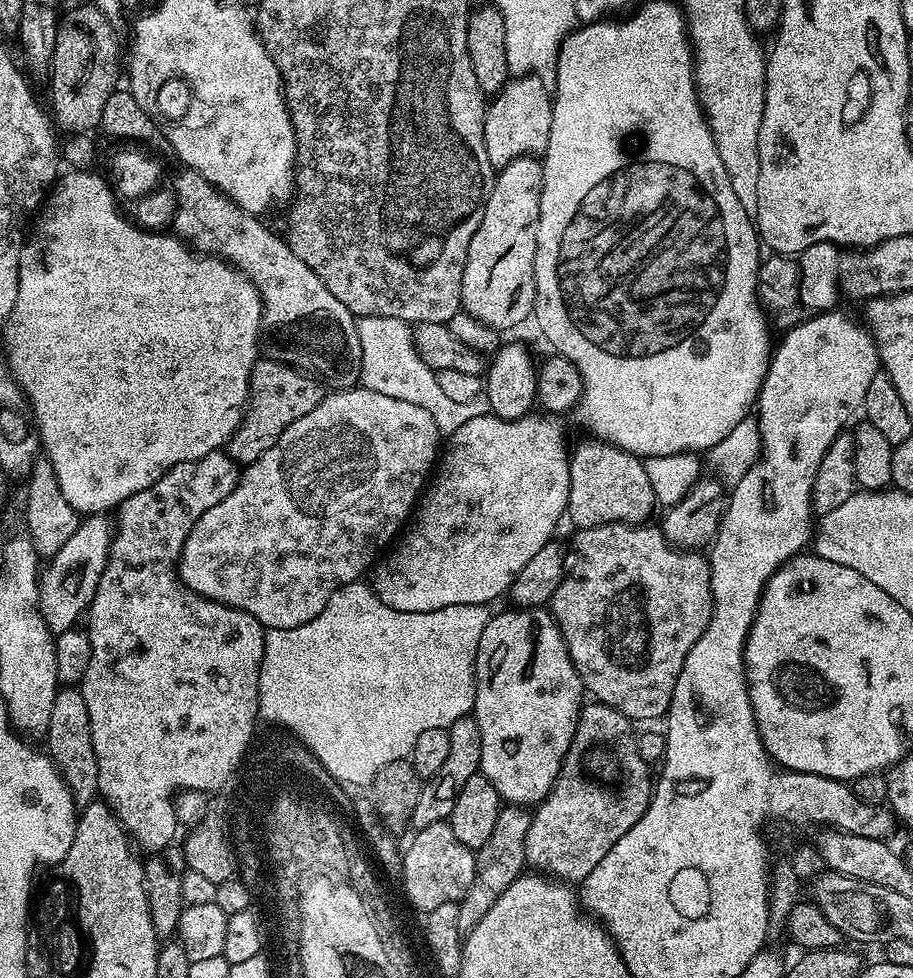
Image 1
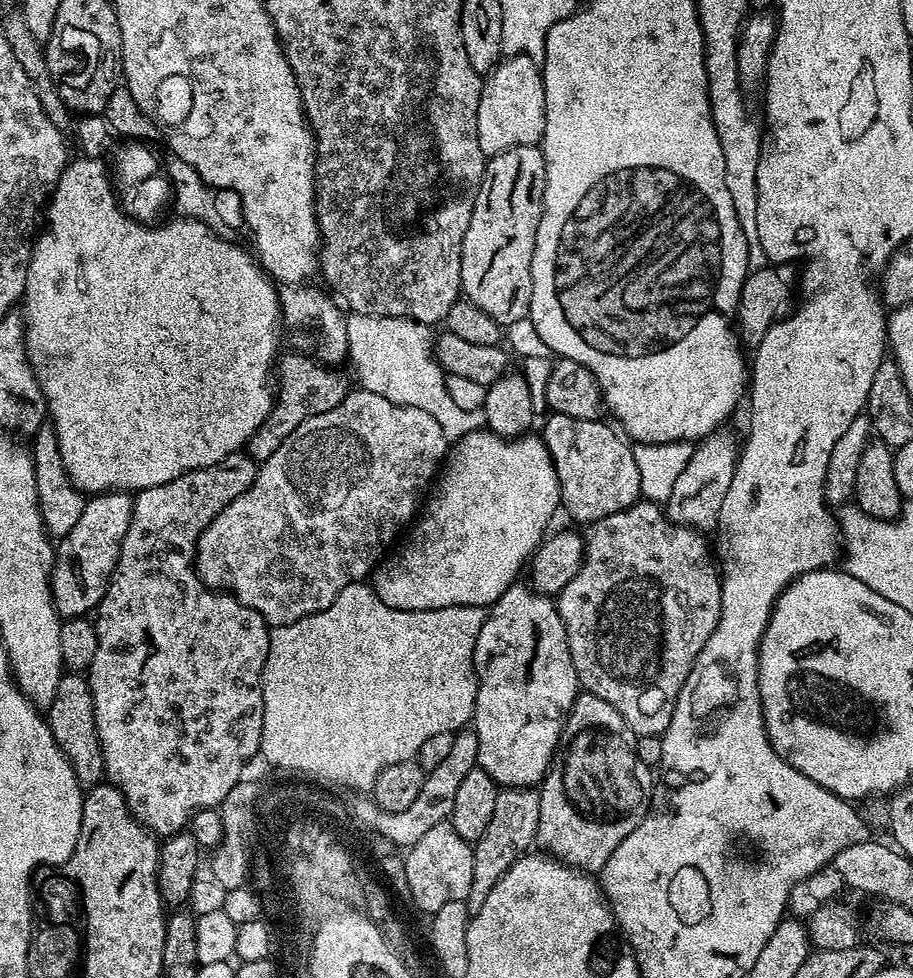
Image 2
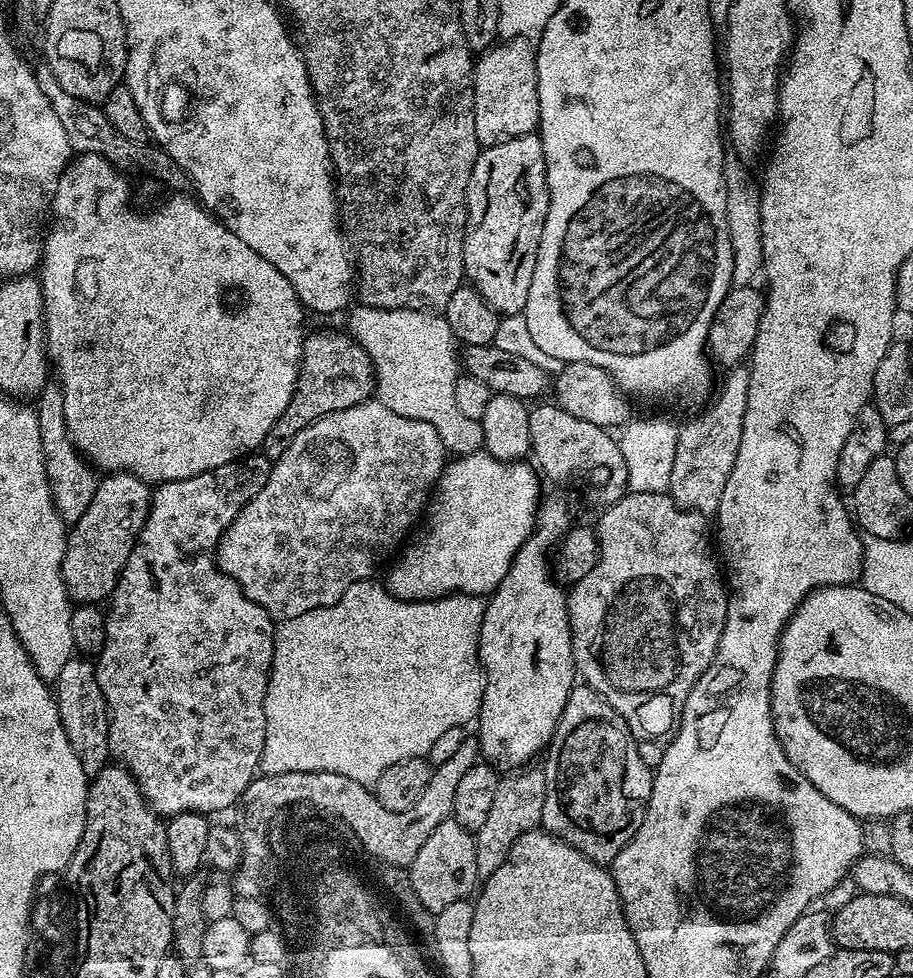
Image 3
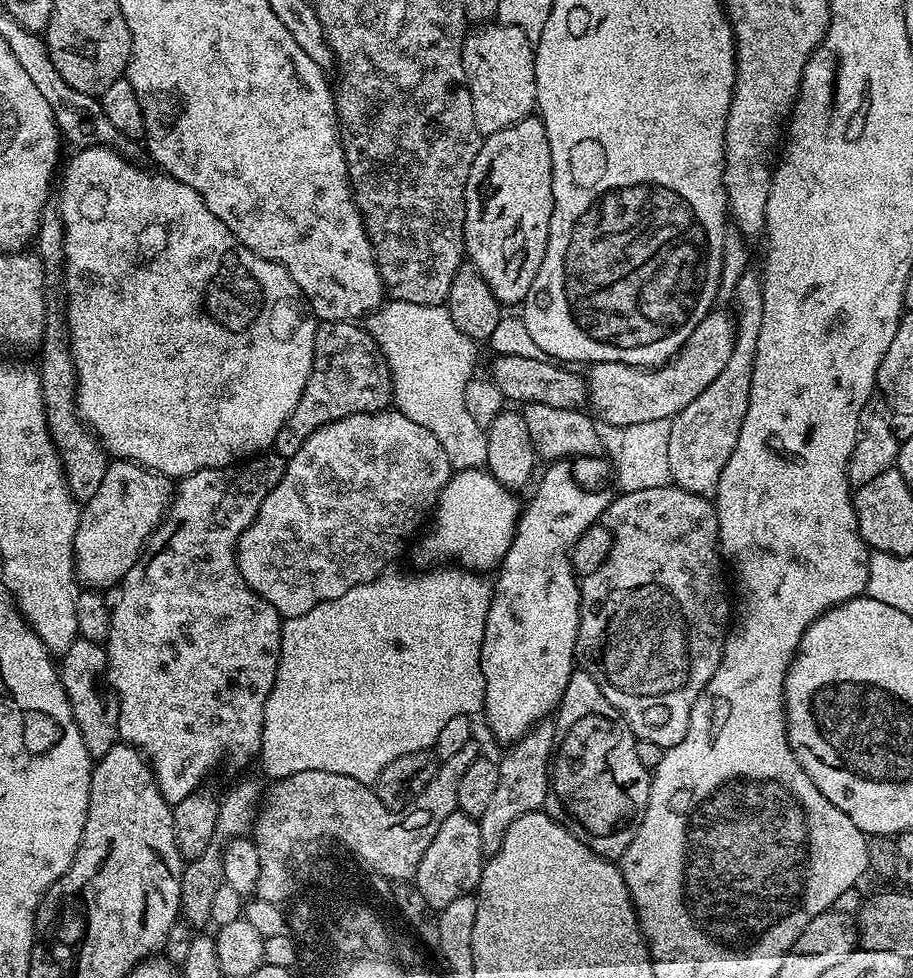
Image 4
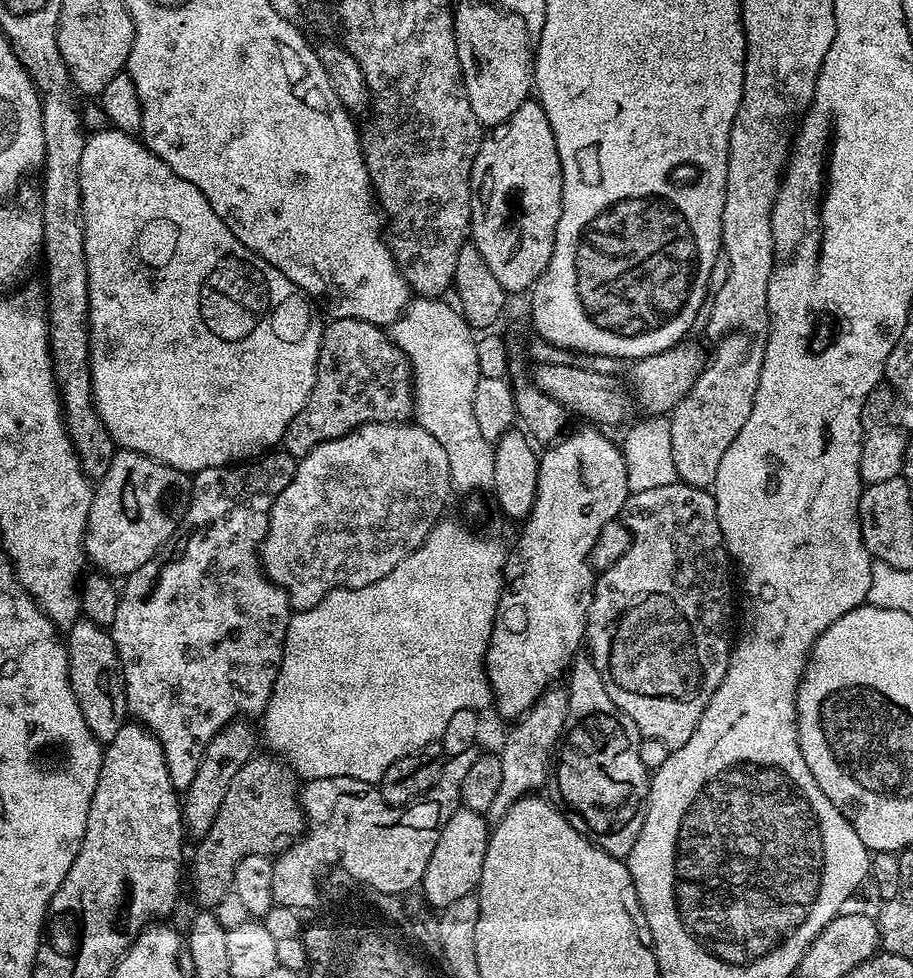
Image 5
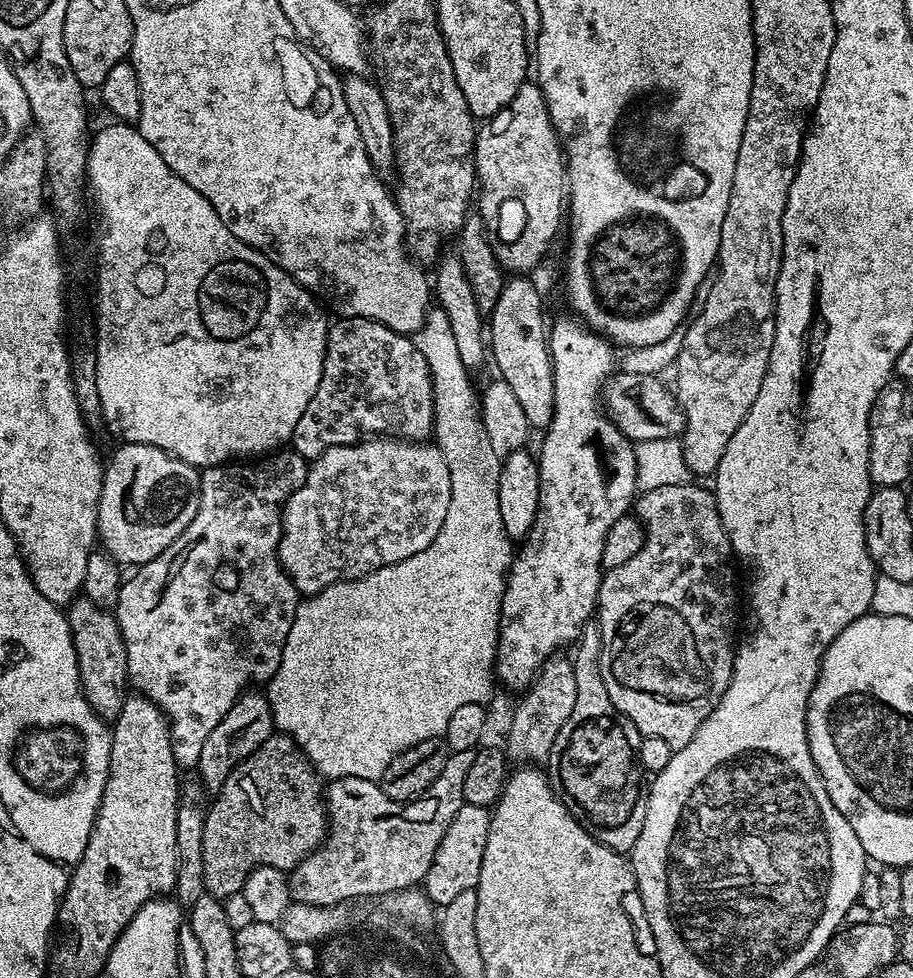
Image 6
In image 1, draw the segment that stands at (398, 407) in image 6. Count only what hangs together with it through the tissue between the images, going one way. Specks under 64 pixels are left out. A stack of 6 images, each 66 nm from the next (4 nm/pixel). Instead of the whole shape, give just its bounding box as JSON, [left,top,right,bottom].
[226,358,326,466]

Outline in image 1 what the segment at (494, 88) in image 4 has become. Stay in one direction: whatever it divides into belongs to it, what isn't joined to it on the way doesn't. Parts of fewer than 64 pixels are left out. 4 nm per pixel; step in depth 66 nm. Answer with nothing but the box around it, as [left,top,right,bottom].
[484,75,552,169]

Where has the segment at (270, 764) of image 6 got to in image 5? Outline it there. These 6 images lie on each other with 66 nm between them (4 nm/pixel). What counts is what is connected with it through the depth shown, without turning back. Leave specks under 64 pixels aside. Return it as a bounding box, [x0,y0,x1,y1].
[191,754,306,910]

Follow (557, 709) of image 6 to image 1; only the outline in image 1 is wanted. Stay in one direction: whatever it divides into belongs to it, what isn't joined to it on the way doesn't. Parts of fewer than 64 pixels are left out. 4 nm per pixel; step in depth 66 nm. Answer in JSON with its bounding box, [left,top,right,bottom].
[458,806,532,934]

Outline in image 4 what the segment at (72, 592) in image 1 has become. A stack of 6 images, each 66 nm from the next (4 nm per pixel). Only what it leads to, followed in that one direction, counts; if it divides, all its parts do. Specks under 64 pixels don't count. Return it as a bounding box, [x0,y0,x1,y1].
[74,459,174,590]

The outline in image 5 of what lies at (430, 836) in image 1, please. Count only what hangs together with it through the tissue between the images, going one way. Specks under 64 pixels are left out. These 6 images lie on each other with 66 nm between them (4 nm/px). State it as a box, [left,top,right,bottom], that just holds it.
[422,806,490,910]

